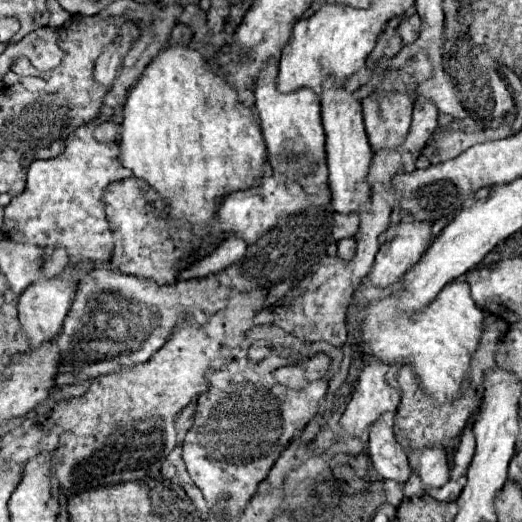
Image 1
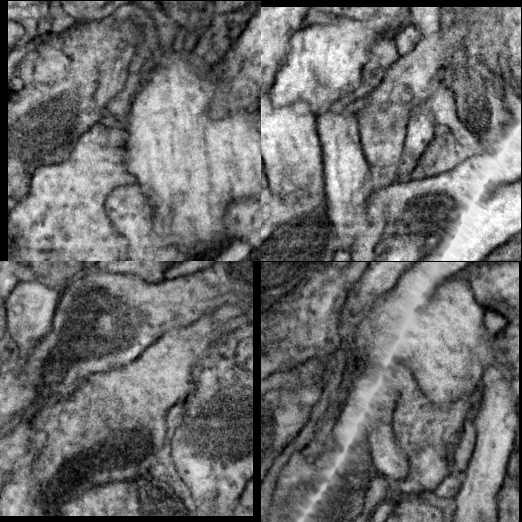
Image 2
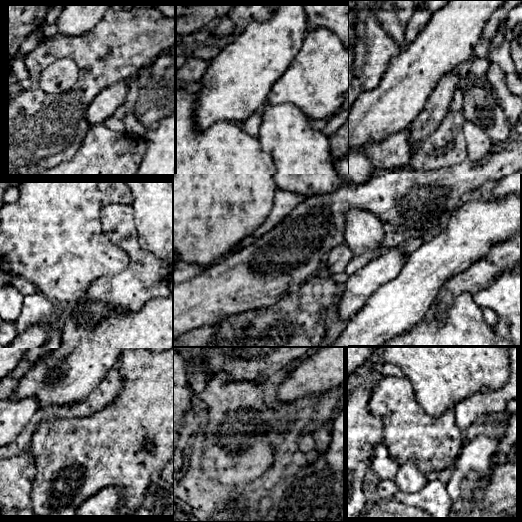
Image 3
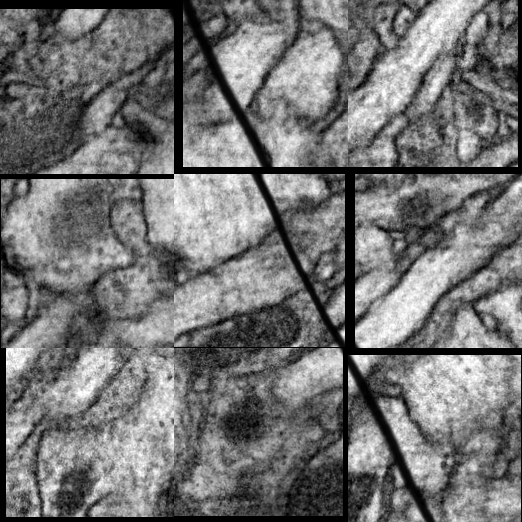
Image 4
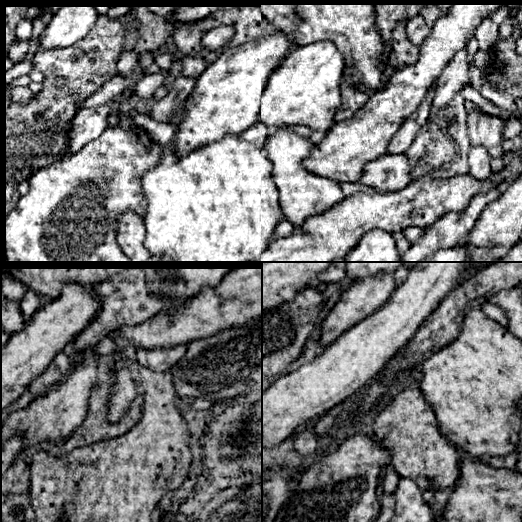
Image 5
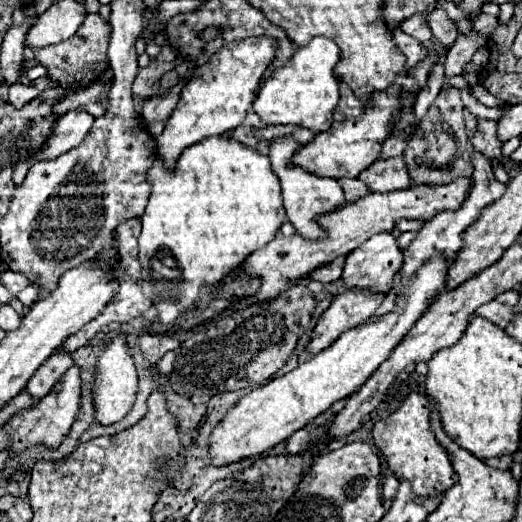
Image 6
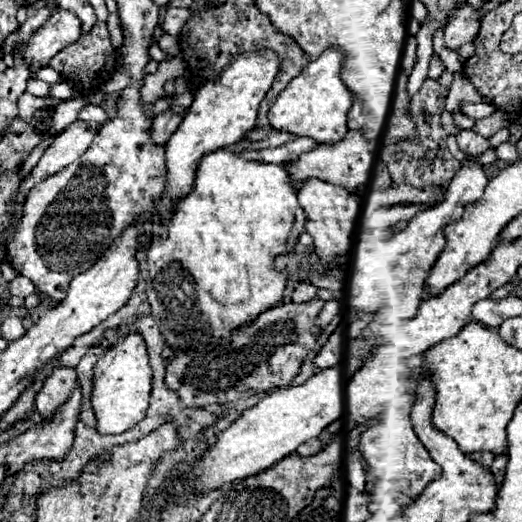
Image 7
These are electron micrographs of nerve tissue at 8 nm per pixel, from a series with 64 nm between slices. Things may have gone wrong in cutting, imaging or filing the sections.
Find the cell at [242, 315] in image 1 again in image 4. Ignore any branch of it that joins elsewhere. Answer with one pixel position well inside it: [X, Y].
[130, 460]

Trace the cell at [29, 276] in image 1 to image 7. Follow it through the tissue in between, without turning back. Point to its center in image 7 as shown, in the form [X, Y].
[12, 329]

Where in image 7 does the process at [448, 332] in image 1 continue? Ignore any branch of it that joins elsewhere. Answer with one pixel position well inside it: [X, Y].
[481, 383]

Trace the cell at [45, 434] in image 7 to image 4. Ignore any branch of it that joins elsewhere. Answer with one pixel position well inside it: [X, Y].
[261, 278]

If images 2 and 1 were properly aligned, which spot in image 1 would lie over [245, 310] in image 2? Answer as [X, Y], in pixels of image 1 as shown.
[257, 312]

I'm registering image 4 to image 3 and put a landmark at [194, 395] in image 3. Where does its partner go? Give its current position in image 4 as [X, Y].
[200, 387]

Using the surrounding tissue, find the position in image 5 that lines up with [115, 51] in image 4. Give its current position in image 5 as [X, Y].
[108, 56]

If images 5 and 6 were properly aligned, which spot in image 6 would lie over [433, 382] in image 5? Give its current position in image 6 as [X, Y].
[431, 381]

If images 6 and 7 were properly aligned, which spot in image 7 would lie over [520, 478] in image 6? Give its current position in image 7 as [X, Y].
[505, 472]

